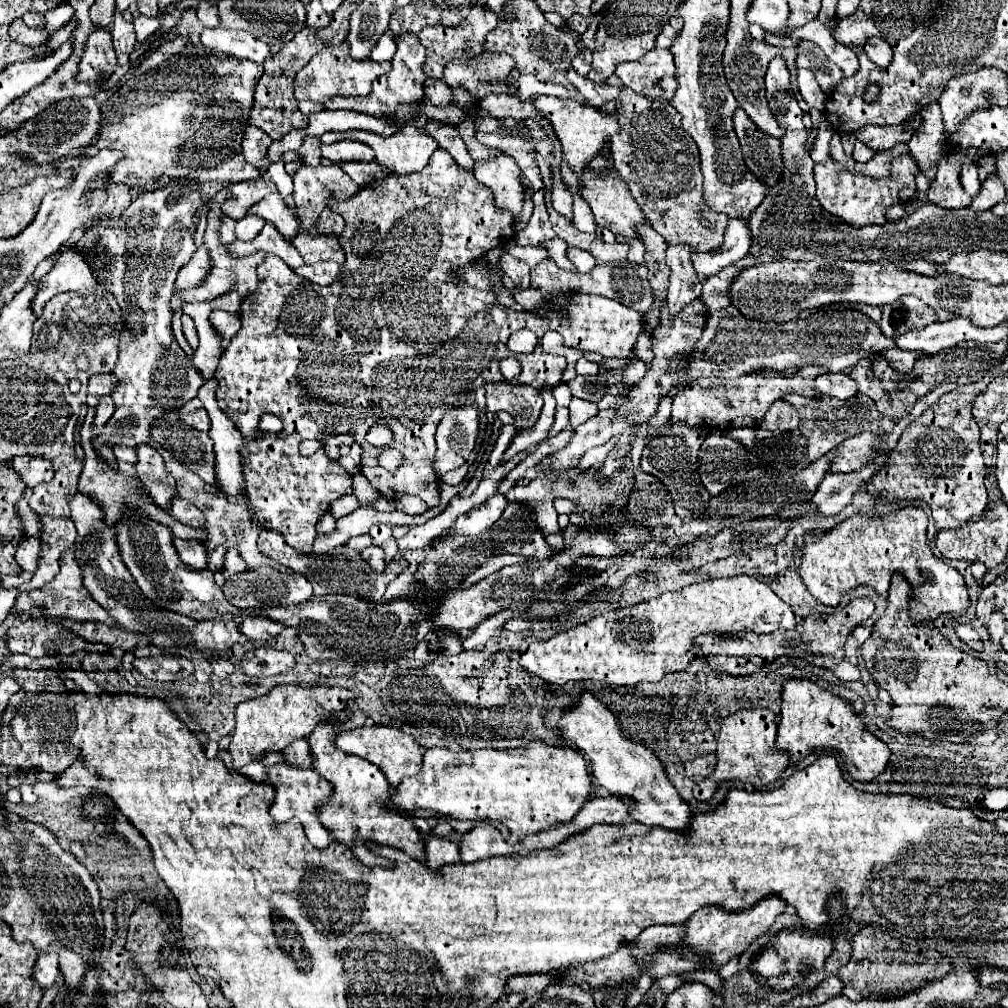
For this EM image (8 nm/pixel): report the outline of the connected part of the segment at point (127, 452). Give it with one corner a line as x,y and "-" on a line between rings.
114,446
114,456
118,460
118,464
136,464
136,450
134,448
126,448
126,446

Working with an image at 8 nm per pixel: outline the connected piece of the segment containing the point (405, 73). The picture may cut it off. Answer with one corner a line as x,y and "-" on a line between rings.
406,34
406,36
400,36
396,38
396,46
398,46
398,52
394,56
394,62
392,62
392,70
384,76
378,78
378,82
374,82
374,90
372,94
364,96
364,98
342,98
342,96
336,96
336,98
330,98
324,106
330,108
330,110
338,110
338,108
352,108
352,110
358,110
358,112
364,112
364,114
370,114
370,116
376,116
376,118
392,118
396,106
400,102
420,102
422,100
422,80
424,80
424,74
422,74
422,62
426,58
426,50
424,46
420,44
420,40
416,38
416,34

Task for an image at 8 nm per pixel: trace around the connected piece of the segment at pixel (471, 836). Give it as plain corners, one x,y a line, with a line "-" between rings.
486,820
476,822
474,830
466,832
460,844
460,856
462,856
462,862
466,864
486,860
492,856
516,856
516,854
518,854
518,848
502,840
502,834

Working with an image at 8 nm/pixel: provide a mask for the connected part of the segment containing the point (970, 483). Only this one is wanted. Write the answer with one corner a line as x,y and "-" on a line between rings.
982,380
968,386
960,386
948,394
944,394
934,406
922,412
916,420
912,420
906,430
902,432
902,438
898,440
896,448
892,450
890,466
876,474
868,486
868,492
876,492
876,498
886,498
888,502
898,502
898,500
924,500
930,510
932,518
936,522
936,528
958,528
968,520
978,518
986,504
988,504
988,494
984,486
986,478
986,466
984,458
980,452
980,428
972,418
972,402
980,390
987,388
988,381

